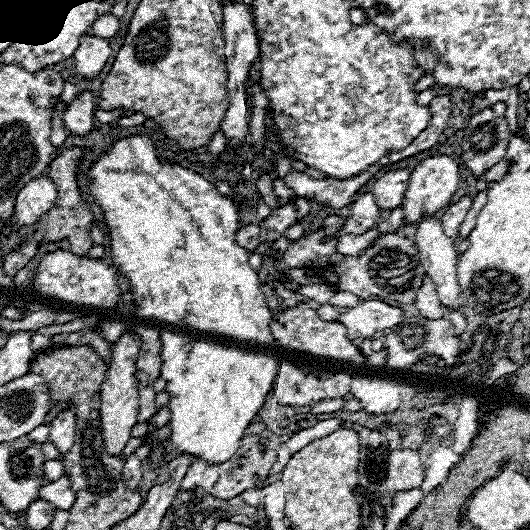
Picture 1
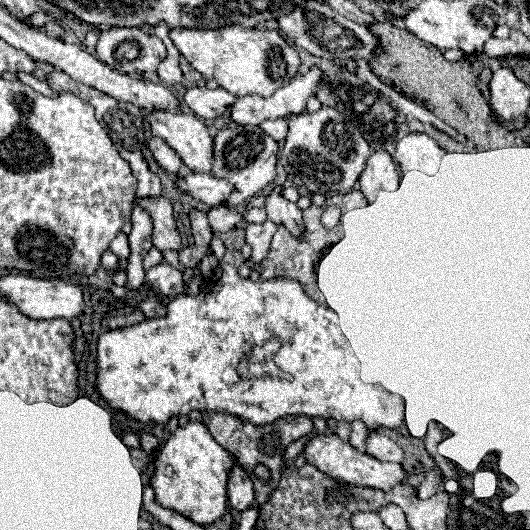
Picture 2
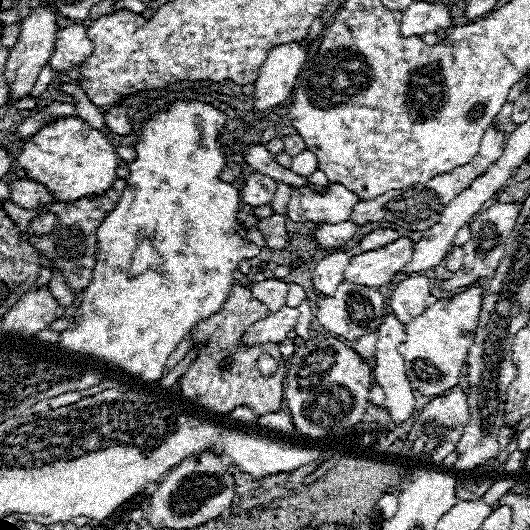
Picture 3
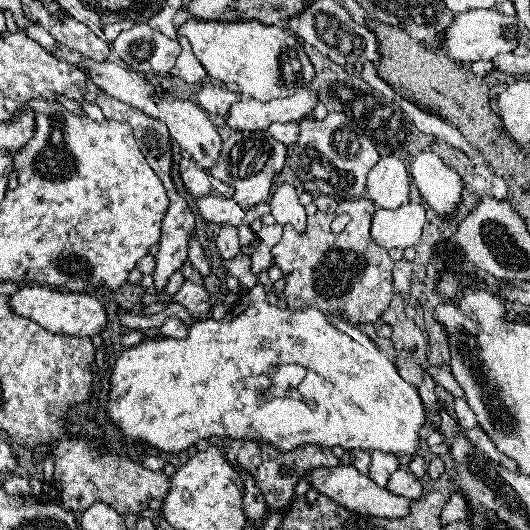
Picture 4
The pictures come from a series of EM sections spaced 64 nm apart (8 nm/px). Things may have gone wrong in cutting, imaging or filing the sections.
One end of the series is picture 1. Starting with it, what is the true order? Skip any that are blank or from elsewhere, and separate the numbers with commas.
1, 4, 2, 3

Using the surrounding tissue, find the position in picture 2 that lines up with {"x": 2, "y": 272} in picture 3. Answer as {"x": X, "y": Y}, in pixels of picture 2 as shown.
{"x": 315, "y": 499}

